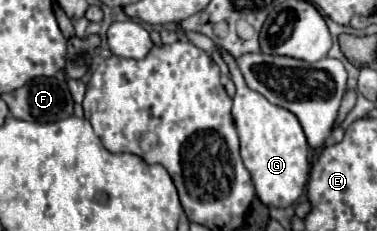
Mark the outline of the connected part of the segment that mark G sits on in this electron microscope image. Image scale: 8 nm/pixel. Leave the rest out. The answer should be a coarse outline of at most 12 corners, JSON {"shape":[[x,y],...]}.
{"shape":[[236,87],[240,155],[266,207],[300,199],[310,169],[294,113],[248,89]]}

